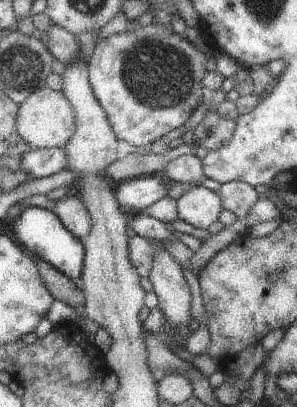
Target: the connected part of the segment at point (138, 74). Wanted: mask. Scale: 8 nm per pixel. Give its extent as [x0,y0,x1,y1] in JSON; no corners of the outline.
[87,22,206,147]

